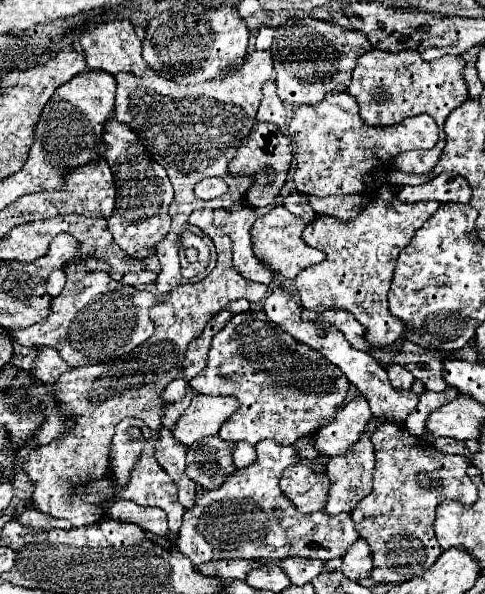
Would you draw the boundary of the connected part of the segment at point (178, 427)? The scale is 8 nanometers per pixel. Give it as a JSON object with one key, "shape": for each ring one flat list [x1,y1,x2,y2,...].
{"shape":[[197,394,175,422,171,430,173,438,187,448,205,436,215,436,227,416,231,416,237,408,239,404,231,396]]}

